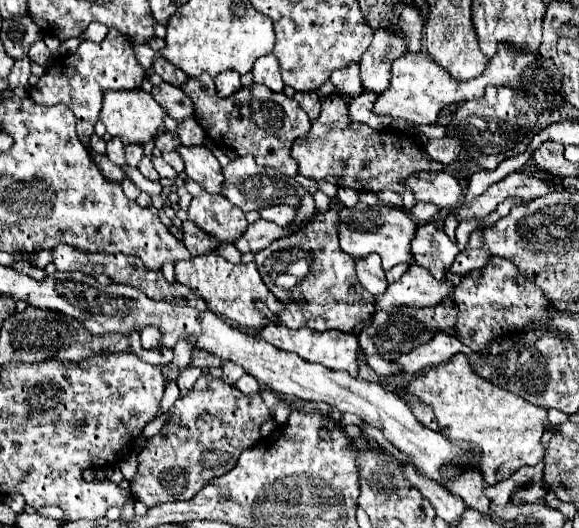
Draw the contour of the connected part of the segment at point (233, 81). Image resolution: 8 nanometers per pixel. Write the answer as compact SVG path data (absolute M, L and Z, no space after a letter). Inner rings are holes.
M221 72L221 74L217 74L215 84L217 84L217 94L221 98L227 98L227 96L235 94L241 88L237 72Z

